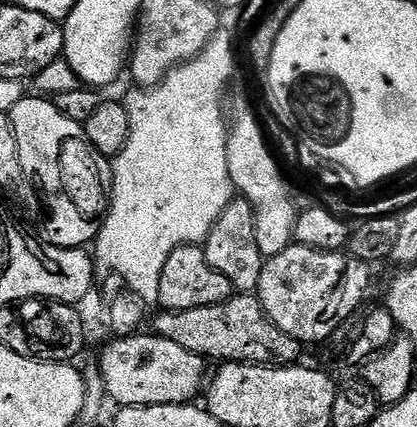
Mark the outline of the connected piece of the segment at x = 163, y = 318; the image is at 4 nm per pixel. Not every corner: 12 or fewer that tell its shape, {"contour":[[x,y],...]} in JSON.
{"contour":[[259,296],[157,312],[155,336],[215,363],[268,363],[290,338]]}

